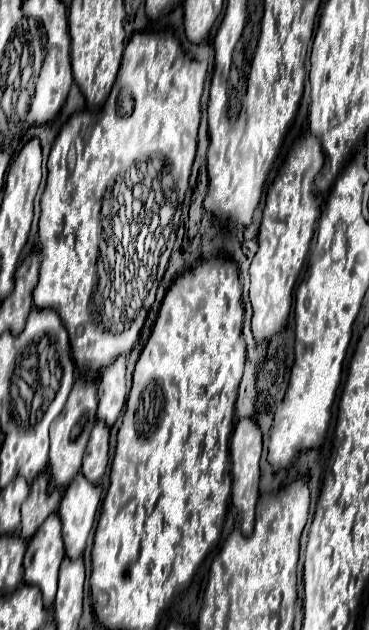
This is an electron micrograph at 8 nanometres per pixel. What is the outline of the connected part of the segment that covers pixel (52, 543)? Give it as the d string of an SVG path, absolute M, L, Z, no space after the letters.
M52 513L28 543L24 557L24 581L36 583L42 589L46 609L52 607L58 587L58 569L64 559L62 521Z

